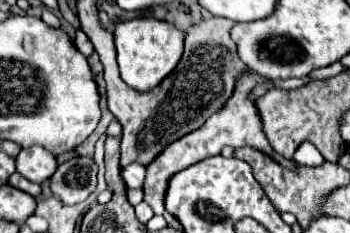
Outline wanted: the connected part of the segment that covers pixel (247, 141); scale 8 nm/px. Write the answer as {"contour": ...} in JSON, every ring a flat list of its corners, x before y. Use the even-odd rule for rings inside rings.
{"contour":[[245,72,241,74,241,78,237,78,237,86,233,90,233,98,229,98,229,102,225,102,225,106,221,110,217,110,217,114,213,114,213,118,209,118,201,128,193,130,193,134,185,134,185,138,179,138,177,142,173,142,173,146,167,146,149,166,147,166,147,178,145,178,145,200,149,202,149,206,153,208,155,214,164,214,165,206,163,206,163,196,165,196,165,186,169,182,169,178,199,162,199,160,205,160,209,156,217,156,221,154,221,150,225,146,231,146,231,148,243,148,243,146,251,146,251,148,257,148,261,150,263,154,267,154,269,158,273,158,275,162,283,164,285,168,297,168,299,164,295,160,289,160,289,158,281,158,281,154,277,154,273,148,269,148,269,142,265,138,265,134,261,132,261,118,257,114,257,108,255,108,255,102,249,98,251,90,257,86,257,84,265,84,269,80,261,78,259,74,255,72]]}

